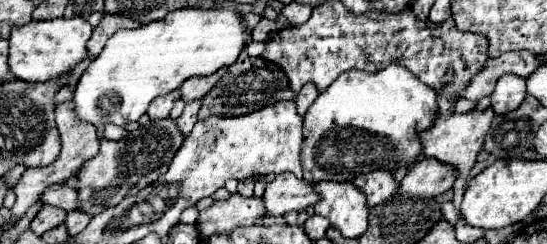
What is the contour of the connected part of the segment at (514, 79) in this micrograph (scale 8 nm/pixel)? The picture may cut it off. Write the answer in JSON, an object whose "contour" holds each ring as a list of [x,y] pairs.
{"contour":[[[502,75],[490,97],[492,97],[492,109],[496,115],[510,113],[518,109],[518,105],[526,97],[526,81],[518,75]]]}

